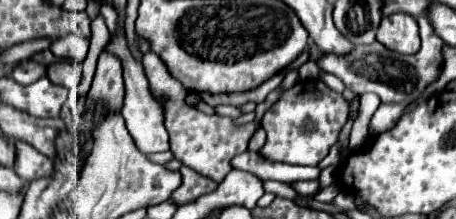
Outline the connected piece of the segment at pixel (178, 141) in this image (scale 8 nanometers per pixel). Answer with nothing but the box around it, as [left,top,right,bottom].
[142,53,260,183]

